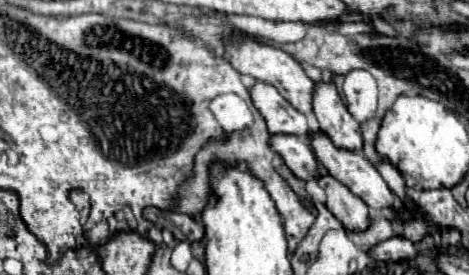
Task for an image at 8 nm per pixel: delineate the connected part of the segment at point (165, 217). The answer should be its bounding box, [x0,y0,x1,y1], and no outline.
[146,209,204,243]

